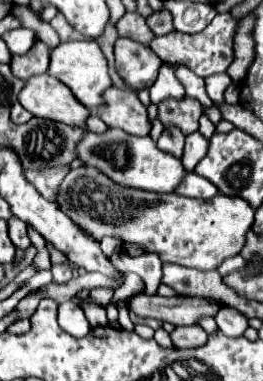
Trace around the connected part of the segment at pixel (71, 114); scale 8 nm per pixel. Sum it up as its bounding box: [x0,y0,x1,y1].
[19,73,91,127]

